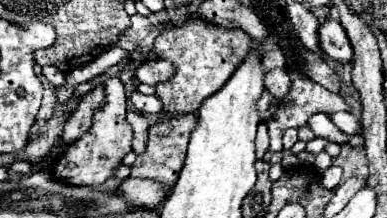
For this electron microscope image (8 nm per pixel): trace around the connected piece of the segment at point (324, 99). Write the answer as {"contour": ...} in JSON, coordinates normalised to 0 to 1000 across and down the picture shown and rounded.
{"contour":[[[742,307],[742,344],[747,344],[747,362],[752,362],[747,417],[742,417],[742,436],[721,463],[721,482],[716,482],[716,500],[711,500],[711,518],[705,518],[705,537],[685,555],[685,573],[690,573],[690,592],[695,592],[695,683],[700,683],[700,693],[716,693],[716,702],[731,693],[731,665],[726,665],[726,610],[731,610],[731,592],[742,592],[742,583],[783,583],[783,573],[793,564],[793,546],[798,546],[809,518],[824,518],[824,509],[835,509],[835,518],[902,509],[902,482],[881,454],[881,436],[866,436],[866,427],[835,408],[829,390],[809,381],[804,362],[783,353],[762,307]]]}

